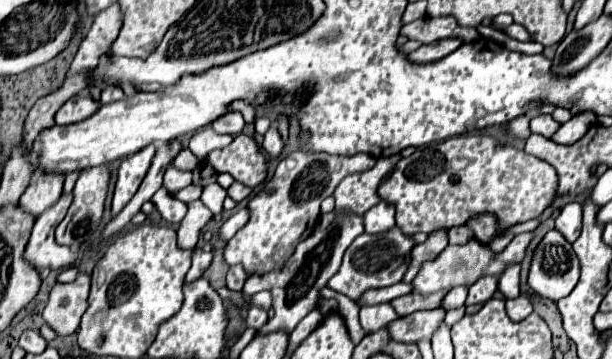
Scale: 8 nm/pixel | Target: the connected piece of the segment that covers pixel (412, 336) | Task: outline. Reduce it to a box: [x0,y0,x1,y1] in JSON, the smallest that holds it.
[388,309,446,343]

